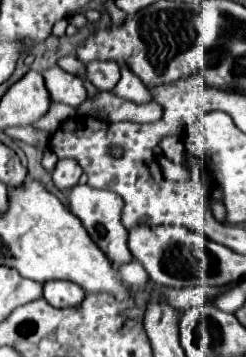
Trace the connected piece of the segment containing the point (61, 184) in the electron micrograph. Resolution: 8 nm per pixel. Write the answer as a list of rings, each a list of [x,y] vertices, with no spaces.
[[[58,160],[54,172],[52,172],[52,180],[56,184],[58,190],[66,192],[70,190],[72,186],[78,184],[78,178],[82,174],[82,168],[76,164],[76,162],[70,162],[70,160]]]

